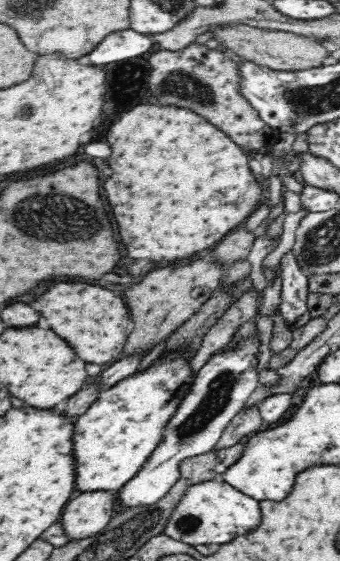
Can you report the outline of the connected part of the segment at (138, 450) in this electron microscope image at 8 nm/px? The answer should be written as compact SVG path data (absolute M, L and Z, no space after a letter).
M187 345L170 353L166 350L147 368L138 370L116 385L102 390L98 399L84 412L84 415L78 416L73 435L76 471L78 471L75 487L78 491L86 493L119 490L142 469L156 446L163 440L168 422L174 417L180 402L188 393L186 391L196 379L196 372L191 366L193 357Z

